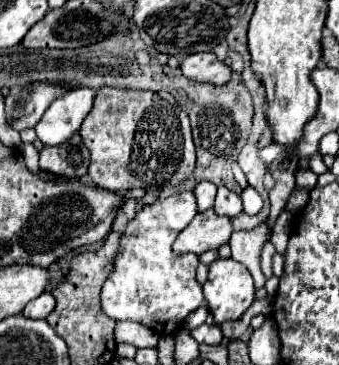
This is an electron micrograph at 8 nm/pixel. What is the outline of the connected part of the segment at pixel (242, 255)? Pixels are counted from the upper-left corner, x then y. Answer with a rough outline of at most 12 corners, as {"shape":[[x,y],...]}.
{"shape":[[267,226],[233,232],[233,258],[253,276],[255,288],[265,284],[259,254],[269,240]]}

